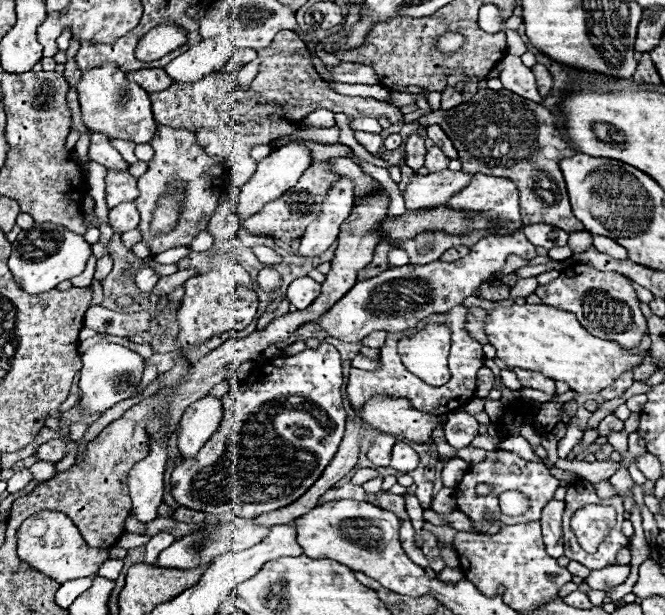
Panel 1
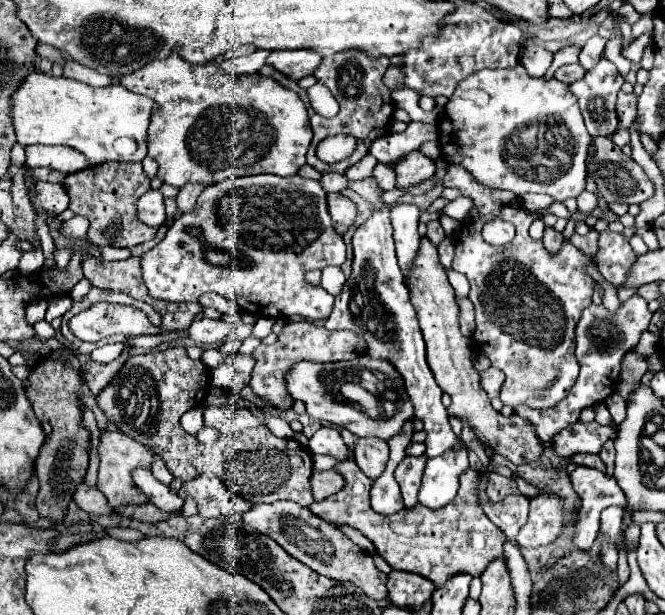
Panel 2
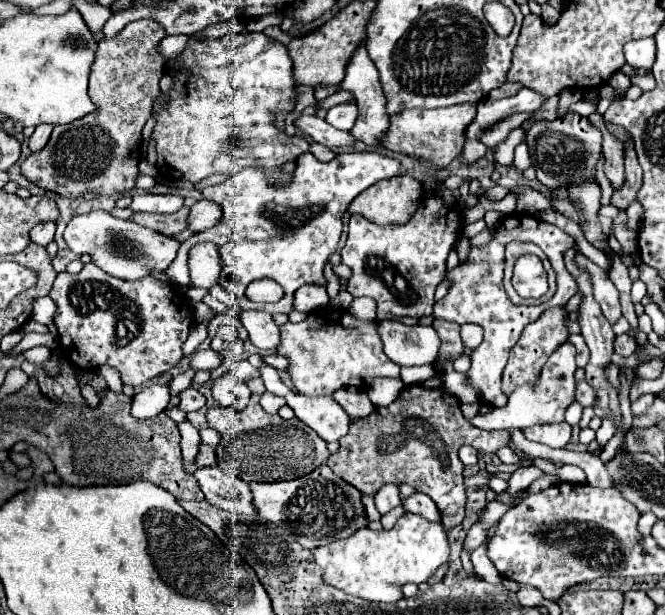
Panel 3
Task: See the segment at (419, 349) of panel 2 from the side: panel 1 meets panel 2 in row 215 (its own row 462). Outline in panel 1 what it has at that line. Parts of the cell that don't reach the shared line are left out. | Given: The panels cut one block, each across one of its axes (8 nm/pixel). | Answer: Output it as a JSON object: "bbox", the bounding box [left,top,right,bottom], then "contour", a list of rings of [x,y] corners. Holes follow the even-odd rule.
{"bbox":[368,434,394,468],"contour":[[[382,434],[382,436],[374,438],[374,442],[372,442],[370,450],[368,450],[368,460],[370,460],[374,466],[378,466],[378,468],[388,466],[388,464],[390,464],[392,446],[394,446],[394,440],[392,440],[392,436],[388,436],[388,434]]]}

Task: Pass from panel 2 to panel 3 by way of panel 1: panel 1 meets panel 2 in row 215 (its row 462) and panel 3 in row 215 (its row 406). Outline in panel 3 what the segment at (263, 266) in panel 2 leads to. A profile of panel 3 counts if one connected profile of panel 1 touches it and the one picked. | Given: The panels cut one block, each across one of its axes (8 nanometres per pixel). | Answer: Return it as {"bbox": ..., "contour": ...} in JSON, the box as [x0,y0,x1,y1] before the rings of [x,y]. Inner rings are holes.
{"bbox":[166,152,400,321],"contour":[[[310,152],[302,154],[296,160],[296,170],[294,170],[294,180],[288,186],[282,188],[274,188],[266,182],[266,176],[254,168],[244,168],[240,174],[230,176],[226,182],[222,184],[212,184],[208,188],[204,188],[204,198],[206,200],[214,200],[222,206],[222,220],[210,228],[204,230],[200,234],[194,234],[192,238],[188,238],[184,244],[180,244],[178,256],[176,260],[170,264],[170,268],[166,270],[170,280],[174,284],[180,286],[190,286],[190,270],[188,270],[188,252],[192,246],[202,244],[202,242],[212,242],[218,248],[220,254],[220,276],[218,284],[226,290],[227,296],[224,300],[218,300],[223,303],[223,311],[217,314],[226,314],[240,321],[240,313],[242,310],[264,310],[268,314],[276,314],[276,312],[292,312],[292,300],[294,300],[294,292],[300,286],[306,284],[328,284],[328,280],[324,278],[324,264],[328,262],[328,256],[332,252],[336,252],[340,234],[342,234],[342,216],[348,210],[348,204],[366,188],[370,188],[372,184],[392,178],[398,174],[400,164],[394,158],[376,154],[376,152],[352,152],[352,154],[338,154],[334,160],[330,162],[318,162]],[[260,278],[272,278],[276,280],[282,288],[284,288],[284,298],[274,302],[274,304],[256,304],[250,302],[244,296],[246,286],[252,280],[260,280]]]}

